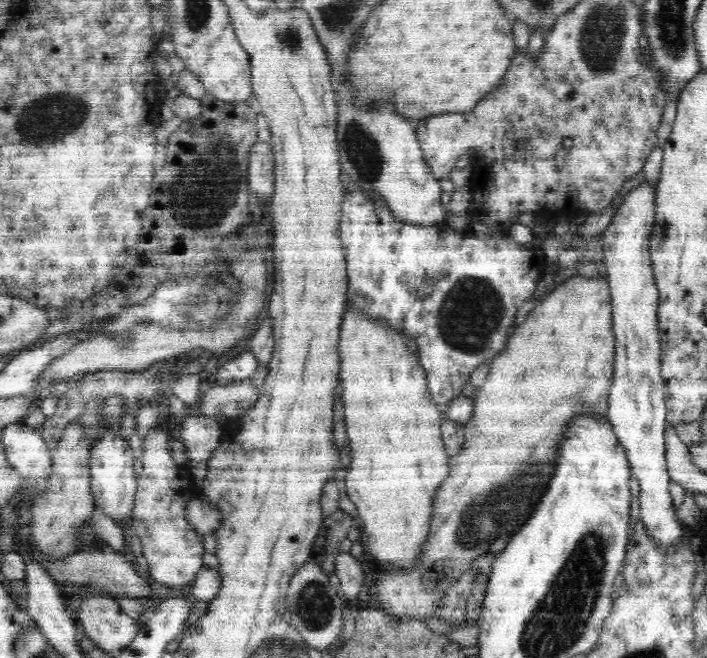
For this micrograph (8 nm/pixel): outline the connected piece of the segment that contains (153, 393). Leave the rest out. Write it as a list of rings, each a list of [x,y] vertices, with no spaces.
[[[160,361],[137,371],[99,370],[93,373],[85,373],[78,378],[74,387],[64,390],[63,395],[58,399],[54,414],[41,426],[41,435],[52,446],[58,442],[58,438],[62,436],[65,426],[70,421],[80,422],[86,432],[86,439],[92,446],[105,431],[105,422],[103,422],[103,416],[101,416],[101,410],[108,397],[112,395],[124,397],[126,413],[135,413],[135,416],[137,416],[139,410],[145,405],[155,405],[154,399],[158,394],[168,393],[176,366],[172,366],[168,361]]]

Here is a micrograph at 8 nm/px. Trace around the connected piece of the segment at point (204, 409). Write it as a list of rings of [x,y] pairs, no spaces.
[[[249,379],[239,383],[215,385],[203,392],[200,406],[194,412],[212,417],[220,415],[232,420],[245,415],[254,406],[258,394],[260,391]]]

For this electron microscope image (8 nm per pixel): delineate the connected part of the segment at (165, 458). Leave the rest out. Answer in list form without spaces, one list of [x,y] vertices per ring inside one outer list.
[[[154,432],[148,438],[143,440],[144,454],[150,456],[143,457],[143,470],[137,477],[137,491],[134,498],[134,514],[132,528],[142,544],[143,556],[146,557],[149,565],[150,578],[155,584],[162,584],[165,589],[170,591],[186,590],[194,578],[202,571],[204,562],[202,560],[205,550],[202,544],[202,536],[196,530],[190,527],[186,519],[186,502],[190,500],[191,495],[186,495],[182,490],[182,480],[180,478],[180,466],[172,460],[170,450],[168,450],[168,436],[164,432]]]

